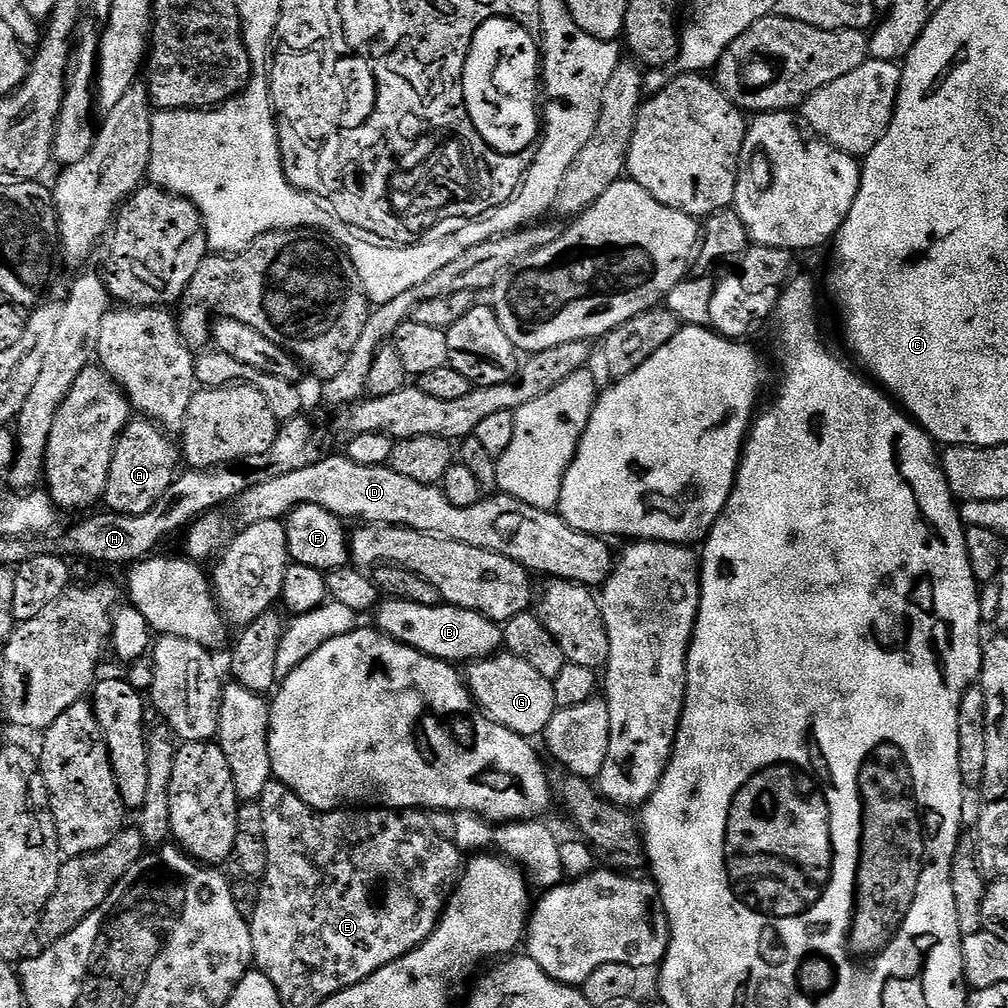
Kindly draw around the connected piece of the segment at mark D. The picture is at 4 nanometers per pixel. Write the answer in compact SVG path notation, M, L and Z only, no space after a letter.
M328 454L305 468L290 470L289 473L272 477L246 490L238 500L245 525L280 520L303 504L322 506L322 510L330 510L330 514L340 517L345 522L360 520L356 522L393 524L399 528L409 528L431 536L441 536L447 540L462 542L466 546L478 546L478 550L497 552L518 562L533 574L541 572L544 578L569 580L571 584L581 584L583 588L593 590L603 589L617 562L614 552L612 556L612 548L608 545L611 543L607 539L574 530L561 518L559 511L538 510L534 506L526 506L526 502L518 502L512 496L503 494L492 494L487 498L481 498L474 506L454 506L454 502L446 498L443 487L414 482L414 478L406 478L398 474L398 470L383 464L359 465L347 454L340 454L340 456Z

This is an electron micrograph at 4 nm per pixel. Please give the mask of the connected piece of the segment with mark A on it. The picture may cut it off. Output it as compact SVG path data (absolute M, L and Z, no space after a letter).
M147 418L133 419L125 426L124 433L121 434L120 439L116 442L114 458L110 464L110 478L106 482L106 490L104 491L103 503L111 511L140 516L146 514L166 494L167 488L178 477L178 469L176 470L176 467L182 464L181 449L178 447L177 441L175 444L171 439L175 440L159 424L154 424Z

